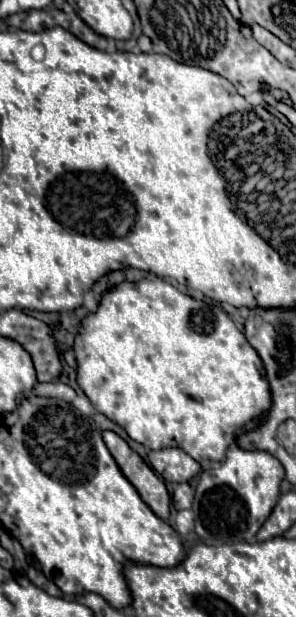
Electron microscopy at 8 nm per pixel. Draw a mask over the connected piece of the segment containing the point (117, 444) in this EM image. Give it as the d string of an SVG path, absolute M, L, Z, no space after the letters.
M104 430L102 438L104 438L110 454L118 462L120 470L124 472L124 476L138 490L140 498L152 508L152 512L156 516L168 520L168 514L170 514L170 494L168 494L166 486L164 486L164 480L158 478L158 474L116 432Z

